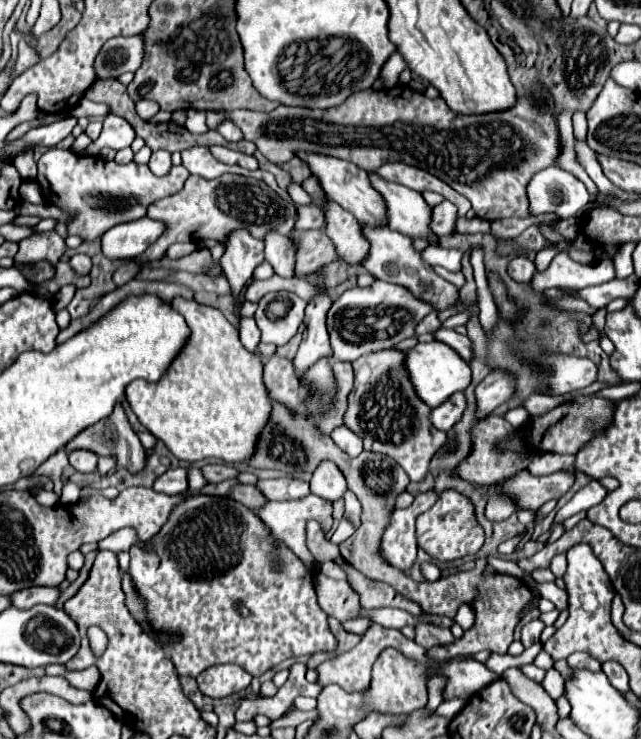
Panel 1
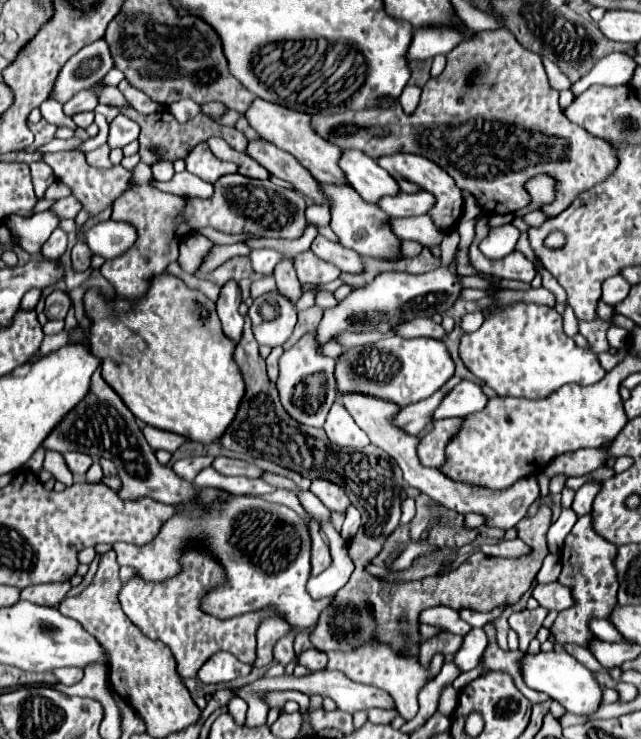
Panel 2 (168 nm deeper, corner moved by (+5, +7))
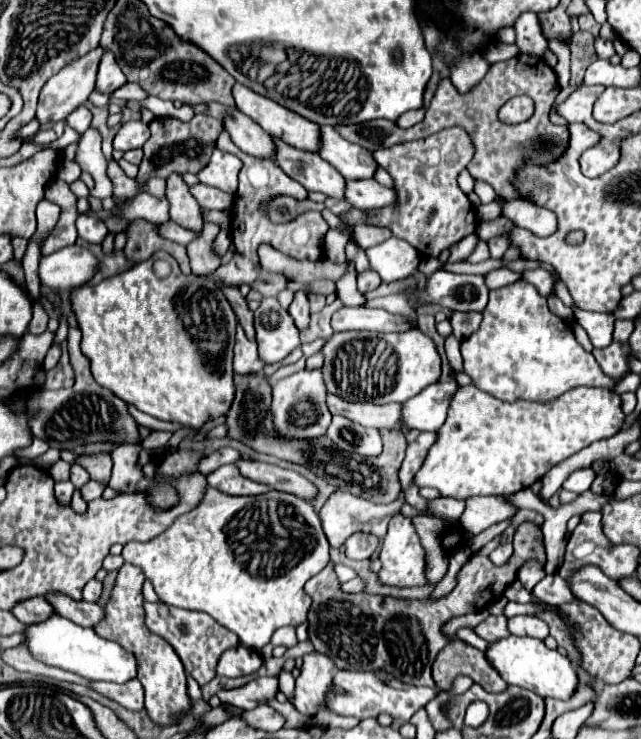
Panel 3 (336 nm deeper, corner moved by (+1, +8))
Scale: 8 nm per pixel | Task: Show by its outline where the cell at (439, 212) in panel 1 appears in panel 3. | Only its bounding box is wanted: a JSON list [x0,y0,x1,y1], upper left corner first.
[346,179,396,209]

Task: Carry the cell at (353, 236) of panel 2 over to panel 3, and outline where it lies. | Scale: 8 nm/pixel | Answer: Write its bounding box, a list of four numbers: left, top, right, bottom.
[274,139,346,201]

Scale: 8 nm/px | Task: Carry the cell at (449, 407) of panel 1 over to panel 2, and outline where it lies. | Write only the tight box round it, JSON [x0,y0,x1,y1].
[390,378,460,436]

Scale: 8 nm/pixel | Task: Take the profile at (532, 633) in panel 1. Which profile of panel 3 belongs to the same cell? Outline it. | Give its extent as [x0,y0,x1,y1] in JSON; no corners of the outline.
[508,615,548,639]

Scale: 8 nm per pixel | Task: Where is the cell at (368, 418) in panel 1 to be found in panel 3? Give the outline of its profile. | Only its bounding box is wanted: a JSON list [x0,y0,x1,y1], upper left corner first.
[460,495,518,535]

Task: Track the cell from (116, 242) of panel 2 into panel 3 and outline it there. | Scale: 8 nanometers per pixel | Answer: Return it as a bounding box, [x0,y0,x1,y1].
[76,215,110,245]

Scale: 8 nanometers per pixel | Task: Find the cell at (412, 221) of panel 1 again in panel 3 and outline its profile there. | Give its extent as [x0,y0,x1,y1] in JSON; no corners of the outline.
[320,127,378,181]

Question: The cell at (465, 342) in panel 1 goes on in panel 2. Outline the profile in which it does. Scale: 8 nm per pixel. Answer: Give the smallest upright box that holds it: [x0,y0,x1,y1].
[392,318,444,338]

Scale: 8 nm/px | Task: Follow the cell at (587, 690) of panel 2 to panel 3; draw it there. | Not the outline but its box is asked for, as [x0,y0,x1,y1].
[486,635,578,699]

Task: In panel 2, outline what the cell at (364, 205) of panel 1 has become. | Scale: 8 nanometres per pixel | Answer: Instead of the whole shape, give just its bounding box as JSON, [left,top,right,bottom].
[246,98,346,184]

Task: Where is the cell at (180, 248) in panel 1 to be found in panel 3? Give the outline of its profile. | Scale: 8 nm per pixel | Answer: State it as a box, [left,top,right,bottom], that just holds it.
[212,231,232,257]

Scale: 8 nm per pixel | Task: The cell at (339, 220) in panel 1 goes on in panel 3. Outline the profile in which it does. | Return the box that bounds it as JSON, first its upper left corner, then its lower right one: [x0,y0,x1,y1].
[224,111,276,159]

